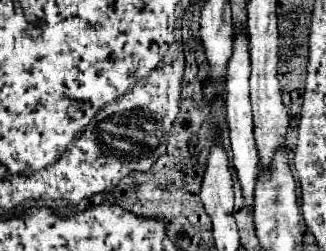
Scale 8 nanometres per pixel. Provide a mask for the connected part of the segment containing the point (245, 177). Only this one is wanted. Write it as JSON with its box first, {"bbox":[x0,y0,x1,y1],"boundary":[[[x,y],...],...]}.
{"bbox":[226,33,258,211],"boundary":[[[244,33],[234,35],[234,53],[228,63],[228,91],[226,91],[226,109],[228,109],[228,127],[230,127],[230,141],[232,141],[232,165],[242,189],[242,197],[246,207],[252,211],[252,195],[256,185],[258,169],[258,151],[254,143],[252,133],[252,111],[250,111],[250,97],[248,97],[248,77],[250,77],[250,53],[248,53],[248,41]]]}

